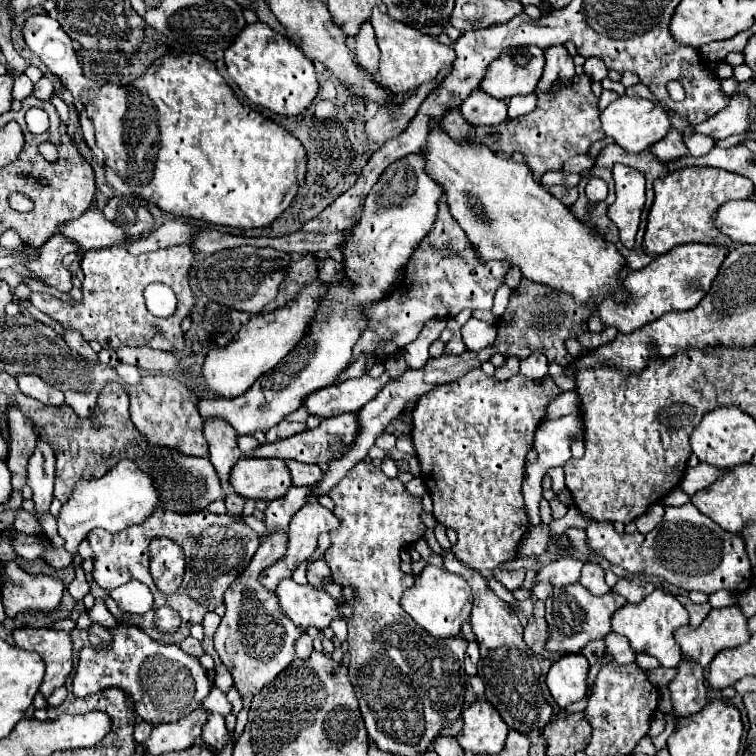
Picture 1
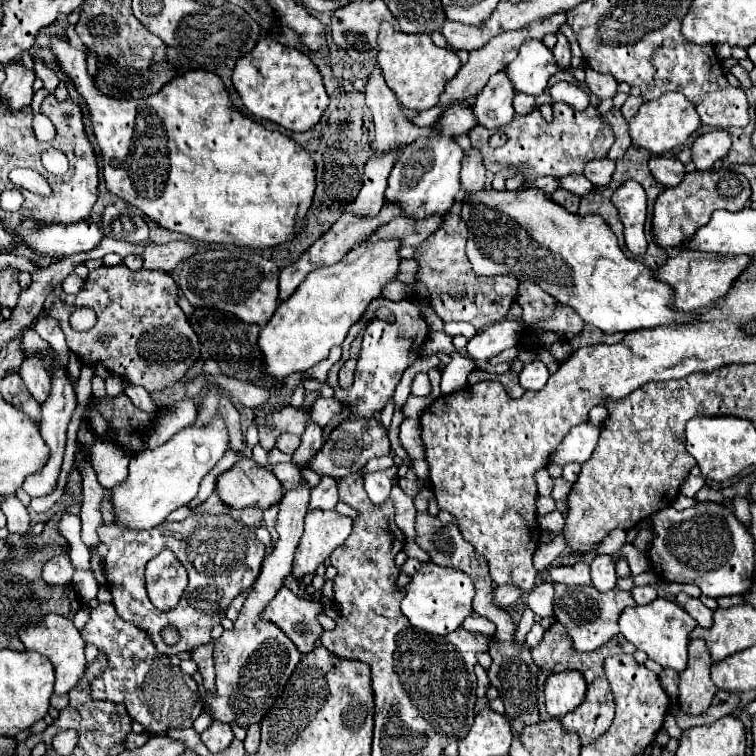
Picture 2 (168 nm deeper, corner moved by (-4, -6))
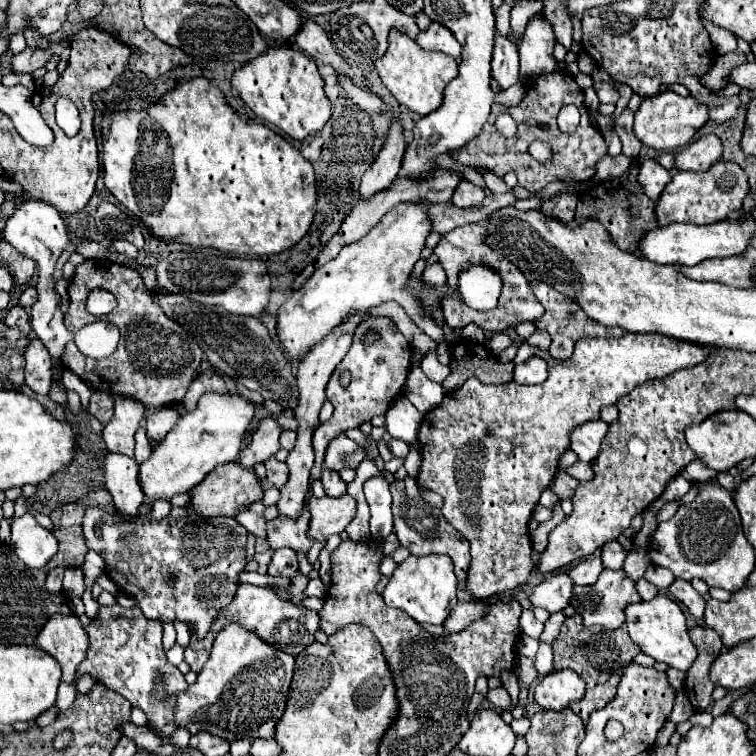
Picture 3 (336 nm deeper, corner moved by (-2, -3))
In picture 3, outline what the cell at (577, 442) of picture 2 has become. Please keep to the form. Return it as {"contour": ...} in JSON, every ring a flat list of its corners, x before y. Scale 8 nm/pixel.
{"contour":[[601,419,591,421,589,425,581,425,571,433,571,449,577,453,581,461,593,461,601,449,601,441,607,435,609,425]]}

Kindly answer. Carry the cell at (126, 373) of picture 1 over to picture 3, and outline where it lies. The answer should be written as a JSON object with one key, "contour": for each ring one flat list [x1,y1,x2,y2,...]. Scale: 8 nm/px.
{"contour":[[159,409,155,411,151,417,147,417,147,437,155,443,161,443,163,437,171,431,171,427,177,423,179,419,179,411,171,409]]}

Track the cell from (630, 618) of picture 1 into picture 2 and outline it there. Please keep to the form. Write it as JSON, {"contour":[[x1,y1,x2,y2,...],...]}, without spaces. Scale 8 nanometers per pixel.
{"contour":[[657,598,647,606,635,606,625,608,619,616,619,628,621,634,635,644,637,650,643,650,647,658,655,660,663,668,673,668,677,672,683,672,687,668,687,646,689,646,689,632,697,626,697,620,691,618,679,604]]}

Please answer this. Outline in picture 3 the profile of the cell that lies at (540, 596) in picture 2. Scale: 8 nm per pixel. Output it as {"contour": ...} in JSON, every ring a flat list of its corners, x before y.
{"contour":[[553,575,551,579,539,583,529,595,529,599,535,607,543,607,549,613,555,613,569,605,573,597,573,585,575,583,569,575]]}

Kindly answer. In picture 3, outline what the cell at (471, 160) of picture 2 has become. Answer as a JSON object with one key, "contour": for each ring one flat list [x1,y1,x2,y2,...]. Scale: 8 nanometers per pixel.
{"contour":[[461,181,461,185,455,189,453,193,453,199,451,203,459,209,469,209,469,207,475,207,479,205,481,201,485,199,485,193,481,187,475,187,473,183,469,181]]}

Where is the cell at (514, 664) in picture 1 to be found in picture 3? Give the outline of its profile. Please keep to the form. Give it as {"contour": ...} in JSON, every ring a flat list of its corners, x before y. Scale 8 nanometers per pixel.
{"contour":[[393,481,391,493,393,493,393,525,395,525,393,531,399,539,399,545,409,549,413,555,443,553,451,557,459,583,465,583,465,571,469,569,469,559,471,559,469,541,465,541,465,537,461,537,453,527,449,527,449,523,441,517,441,511,437,507,431,507,421,499,409,499,405,495,403,481]]}

